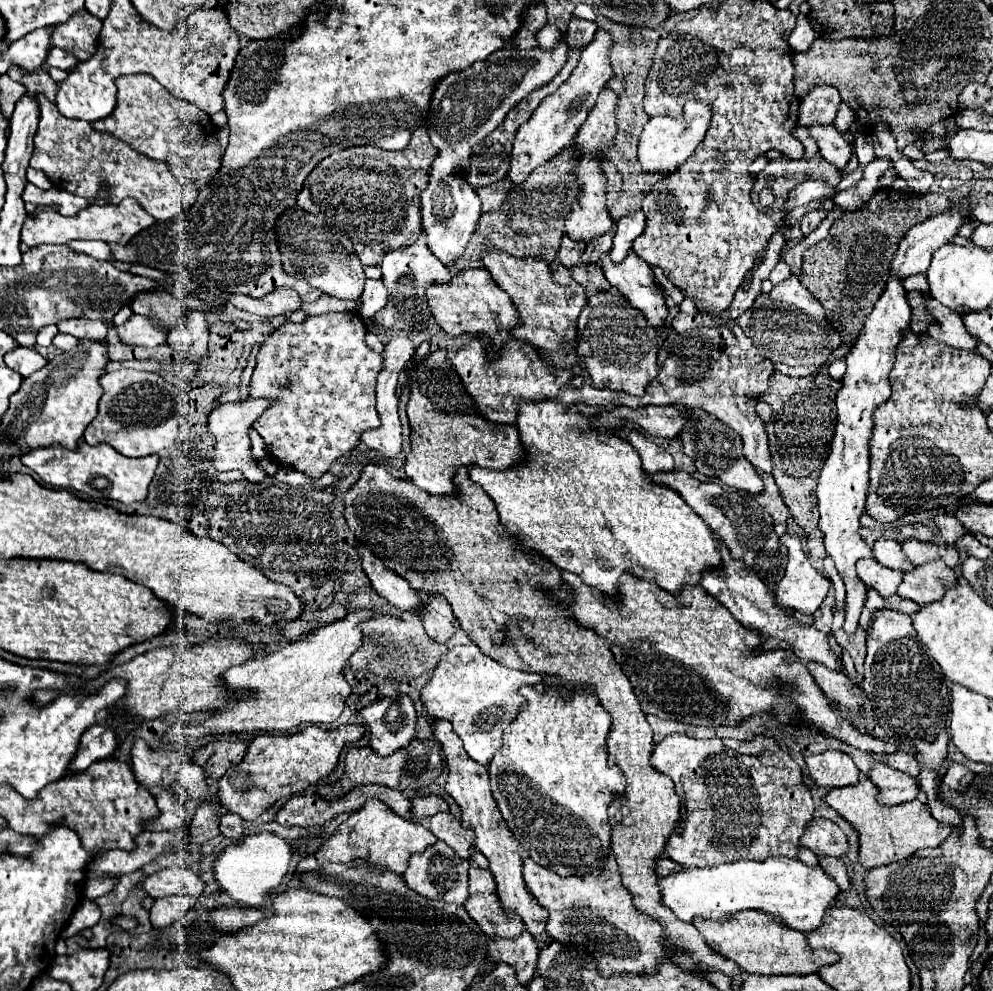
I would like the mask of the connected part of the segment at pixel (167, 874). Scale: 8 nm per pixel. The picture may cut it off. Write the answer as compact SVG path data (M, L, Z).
M172 866L172 868L146 876L142 882L142 890L152 898L162 898L162 896L172 896L172 894L200 896L204 890L204 882L198 878L194 870Z

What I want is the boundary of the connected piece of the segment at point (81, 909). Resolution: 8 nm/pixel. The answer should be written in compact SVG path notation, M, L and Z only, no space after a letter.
M82 900L82 904L76 908L74 916L70 918L70 930L64 930L62 932L62 938L70 938L74 934L78 934L80 930L84 928L92 928L96 922L100 920L100 910L94 902L90 900Z

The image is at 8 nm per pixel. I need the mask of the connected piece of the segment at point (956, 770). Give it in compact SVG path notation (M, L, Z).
M952 760L948 766L948 772L942 778L942 784L952 790L964 790L972 784L972 780L974 780L974 772L968 770L964 764Z

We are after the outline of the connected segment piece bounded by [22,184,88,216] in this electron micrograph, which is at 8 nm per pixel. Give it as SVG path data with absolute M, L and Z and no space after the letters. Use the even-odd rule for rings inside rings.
M34 184L26 186L26 192L22 194L22 198L26 202L34 202L34 204L46 204L46 206L58 204L58 212L64 216L74 216L88 206L86 198L80 198L76 194L70 194L66 190L56 190L56 188L40 190Z

